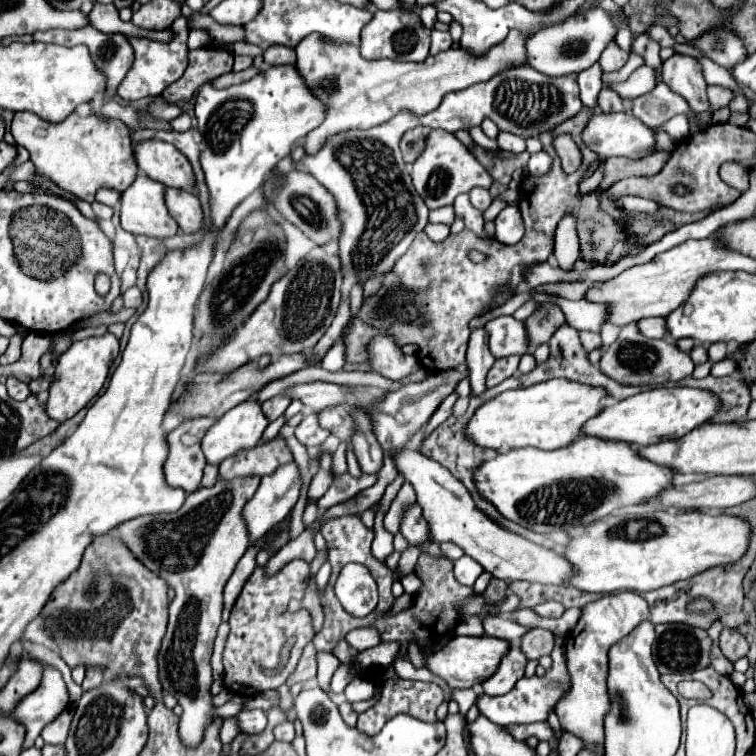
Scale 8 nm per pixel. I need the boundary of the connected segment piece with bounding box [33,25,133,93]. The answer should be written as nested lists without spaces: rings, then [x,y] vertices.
[[[91,25],[77,31],[39,31],[33,35],[33,39],[41,43],[57,43],[67,47],[79,43],[87,45],[99,71],[107,75],[107,93],[113,93],[117,89],[123,75],[127,75],[133,63],[133,49],[129,47],[125,35],[107,35]]]

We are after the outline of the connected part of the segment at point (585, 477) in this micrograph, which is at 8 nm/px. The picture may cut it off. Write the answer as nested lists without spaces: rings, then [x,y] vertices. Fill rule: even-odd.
[[[579,437],[555,451],[511,449],[473,471],[475,487],[485,501],[493,503],[505,519],[537,533],[547,533],[547,529],[569,533],[603,519],[613,509],[645,503],[657,491],[671,487],[671,479],[673,471],[645,463],[627,443],[597,437]]]

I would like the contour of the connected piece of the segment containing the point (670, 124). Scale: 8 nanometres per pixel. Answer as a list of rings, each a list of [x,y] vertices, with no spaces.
[[[677,115],[677,117],[671,117],[667,123],[663,123],[661,127],[655,127],[653,131],[655,131],[655,133],[665,131],[665,133],[669,133],[675,141],[681,141],[681,139],[685,139],[685,129],[689,131],[689,121],[685,119],[685,115]]]

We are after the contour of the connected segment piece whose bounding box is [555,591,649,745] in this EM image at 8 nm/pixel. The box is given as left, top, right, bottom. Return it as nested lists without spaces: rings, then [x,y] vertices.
[[[633,591],[607,594],[599,601],[583,607],[583,615],[567,639],[567,667],[571,673],[571,693],[557,703],[557,717],[563,731],[573,733],[589,745],[603,745],[605,731],[603,719],[609,713],[609,693],[607,693],[607,671],[609,671],[609,649],[619,639],[629,635],[641,621],[649,619],[649,605],[645,599]]]

